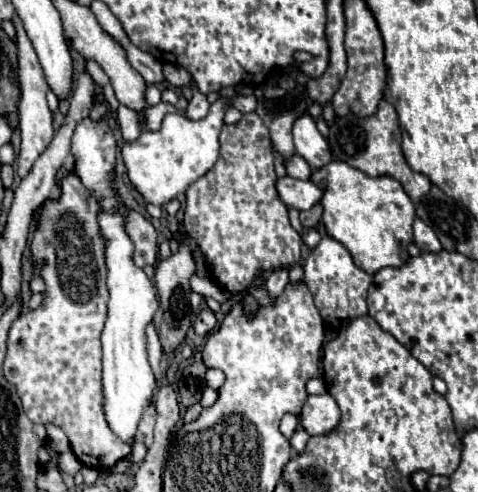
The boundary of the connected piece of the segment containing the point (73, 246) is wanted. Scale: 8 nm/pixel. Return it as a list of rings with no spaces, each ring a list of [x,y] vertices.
[[[69,172],[63,180],[63,194],[59,200],[47,200],[41,208],[41,220],[31,244],[31,254],[37,264],[37,274],[43,276],[47,288],[45,298],[37,310],[21,314],[7,340],[7,358],[3,364],[5,378],[17,388],[27,418],[35,424],[59,426],[79,460],[89,468],[111,468],[117,460],[131,452],[131,446],[123,444],[109,428],[103,414],[103,390],[101,390],[101,330],[107,318],[107,286],[105,286],[105,240],[97,226],[97,200],[81,184],[81,180]]]

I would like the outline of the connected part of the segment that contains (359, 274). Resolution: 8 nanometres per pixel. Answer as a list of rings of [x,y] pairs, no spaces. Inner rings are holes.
[[[323,236],[305,262],[305,284],[313,294],[315,306],[323,320],[331,326],[347,326],[353,318],[367,314],[367,290],[373,276],[353,264],[349,250],[331,236]]]

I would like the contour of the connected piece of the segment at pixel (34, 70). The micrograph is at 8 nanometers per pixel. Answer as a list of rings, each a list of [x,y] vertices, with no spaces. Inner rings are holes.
[[[19,16],[13,18],[13,24],[17,28],[17,54],[19,54],[19,84],[21,84],[21,102],[19,102],[19,132],[21,132],[21,152],[19,152],[19,160],[17,160],[17,174],[19,176],[27,176],[31,166],[35,164],[35,160],[45,152],[45,148],[49,146],[49,142],[53,140],[55,134],[55,126],[53,126],[53,116],[51,110],[47,106],[47,82],[43,76],[43,68],[37,60],[35,48],[29,42]]]

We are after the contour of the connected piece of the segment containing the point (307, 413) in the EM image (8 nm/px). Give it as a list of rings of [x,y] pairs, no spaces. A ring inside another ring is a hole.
[[[329,392],[307,398],[301,412],[301,424],[309,432],[309,436],[329,434],[339,426],[339,420],[339,406]]]

